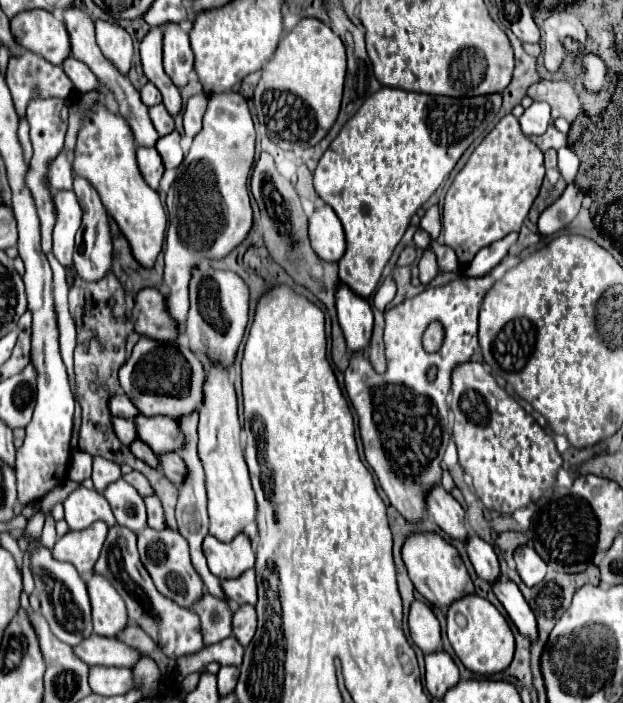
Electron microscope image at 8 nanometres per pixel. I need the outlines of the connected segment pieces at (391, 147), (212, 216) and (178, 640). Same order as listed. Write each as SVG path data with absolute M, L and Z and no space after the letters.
M380 88L350 118L330 148L318 162L314 172L314 188L320 198L330 204L340 218L346 234L346 252L340 258L340 280L358 296L368 298L382 276L396 244L402 240L416 210L436 192L448 178L464 150L482 134L486 134L502 108L502 94L486 94L472 98L448 98L408 92L400 88Z
M222 92L214 94L208 100L204 114L202 130L194 136L194 142L178 168L178 176L168 192L168 232L166 232L166 250L164 250L164 284L170 288L168 310L172 318L180 324L180 332L186 328L186 314L190 308L188 284L192 280L192 268L198 268L202 262L222 260L236 246L246 240L252 228L252 206L248 192L248 178L254 166L254 124L248 110L248 102L240 92Z
M120 524L112 526L106 536L106 552L100 554L94 566L94 572L106 576L112 582L112 586L118 590L118 594L126 602L130 620L136 622L162 648L166 656L178 658L182 654L190 654L190 650L204 648L198 614L194 610L180 608L176 602L168 600L156 590L156 586L152 584L152 578L148 576L148 570L144 568L140 560L136 540L138 536L130 528L124 528Z

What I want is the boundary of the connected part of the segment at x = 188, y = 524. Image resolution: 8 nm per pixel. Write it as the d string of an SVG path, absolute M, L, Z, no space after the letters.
M190 414L186 418L180 418L180 430L184 432L186 436L186 446L182 450L182 458L188 466L188 476L184 480L184 484L180 486L180 498L178 498L178 506L176 506L176 520L178 520L178 530L180 534L188 540L190 544L190 556L192 556L192 564L194 568L198 570L198 574L202 576L204 580L204 586L210 594L214 596L220 596L224 598L224 592L220 588L220 580L208 570L206 566L206 558L202 554L202 540L204 536L208 534L208 512L206 512L206 488L204 488L204 470L202 470L202 464L200 464L200 458L196 454L196 424L198 424L198 414Z

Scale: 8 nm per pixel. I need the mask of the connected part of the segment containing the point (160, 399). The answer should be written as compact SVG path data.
M142 336L118 376L126 396L144 416L170 416L178 420L188 412L198 412L200 404L204 404L204 364L190 348L176 342L158 342Z

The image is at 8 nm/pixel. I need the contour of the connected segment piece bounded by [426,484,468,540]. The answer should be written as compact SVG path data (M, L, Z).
M434 484L426 496L428 516L452 538L466 540L468 530L464 528L464 508L440 486Z

